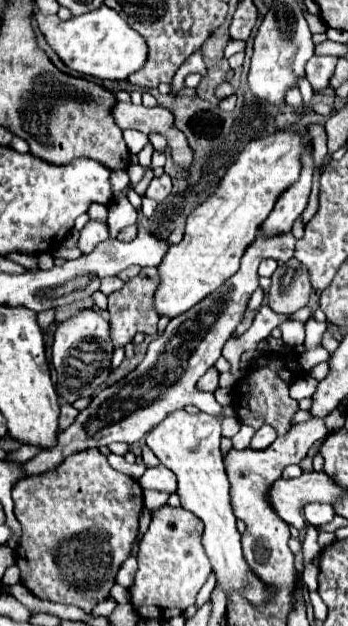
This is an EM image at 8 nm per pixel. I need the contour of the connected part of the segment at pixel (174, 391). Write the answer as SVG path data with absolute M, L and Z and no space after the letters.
M281 234L281 238L269 238L269 242L265 242L265 238L257 238L245 250L237 274L233 274L217 292L209 294L197 306L175 316L165 332L149 344L143 362L117 384L103 388L93 398L91 406L81 410L79 418L59 434L59 444L53 450L41 450L35 458L25 462L25 466L21 468L21 478L53 472L59 464L65 462L67 456L81 450L107 446L111 442L135 444L149 430L153 430L153 426L157 426L157 422L161 422L165 414L171 414L177 408L185 408L187 404L193 404L207 414L221 414L223 408L215 402L215 396L211 392L199 392L195 388L195 382L217 362L223 344L241 322L249 298L257 288L259 262L265 258L287 262L293 256L293 250L295 238L291 234Z

